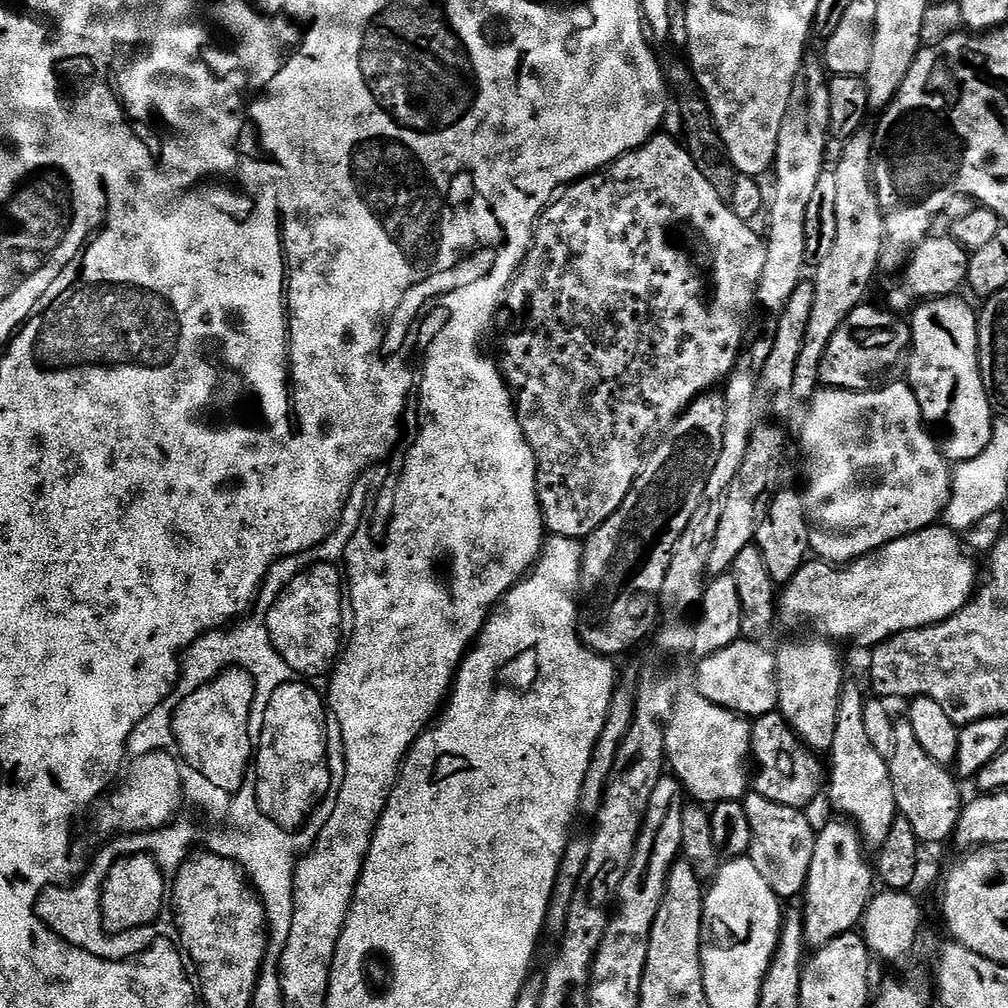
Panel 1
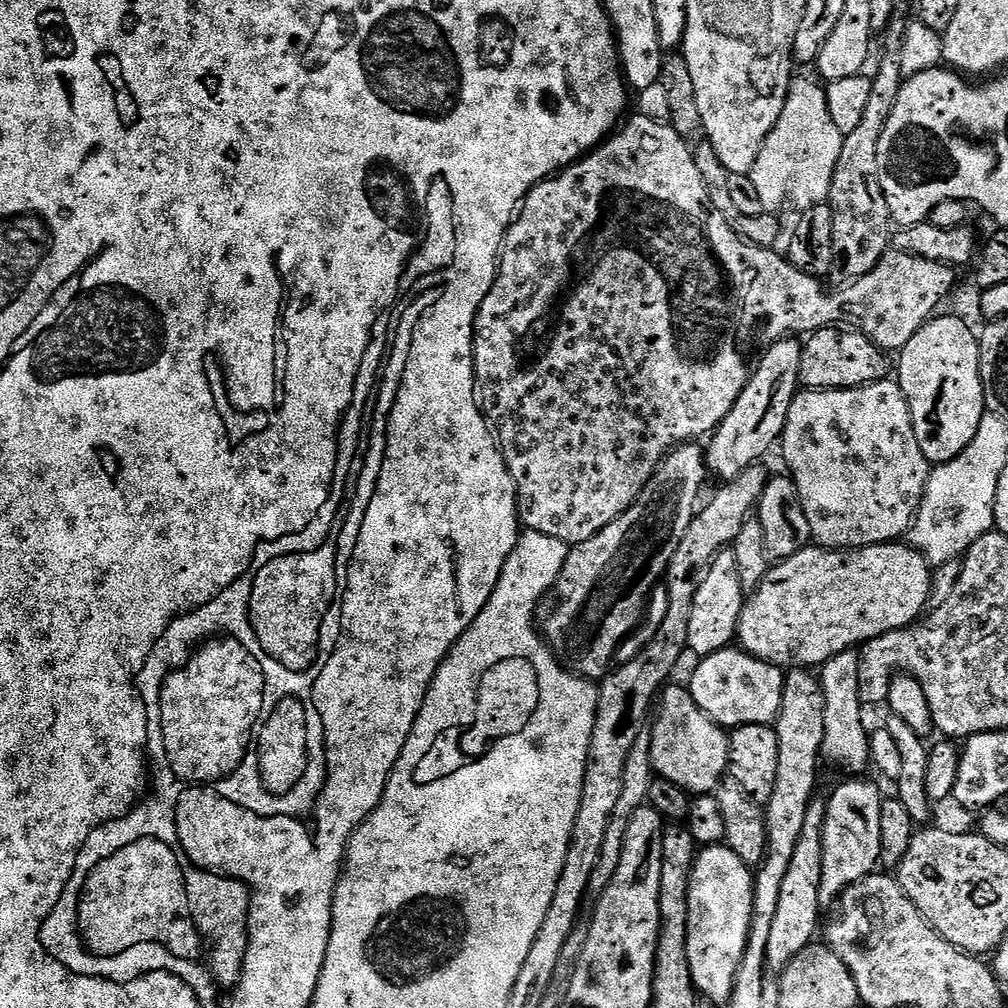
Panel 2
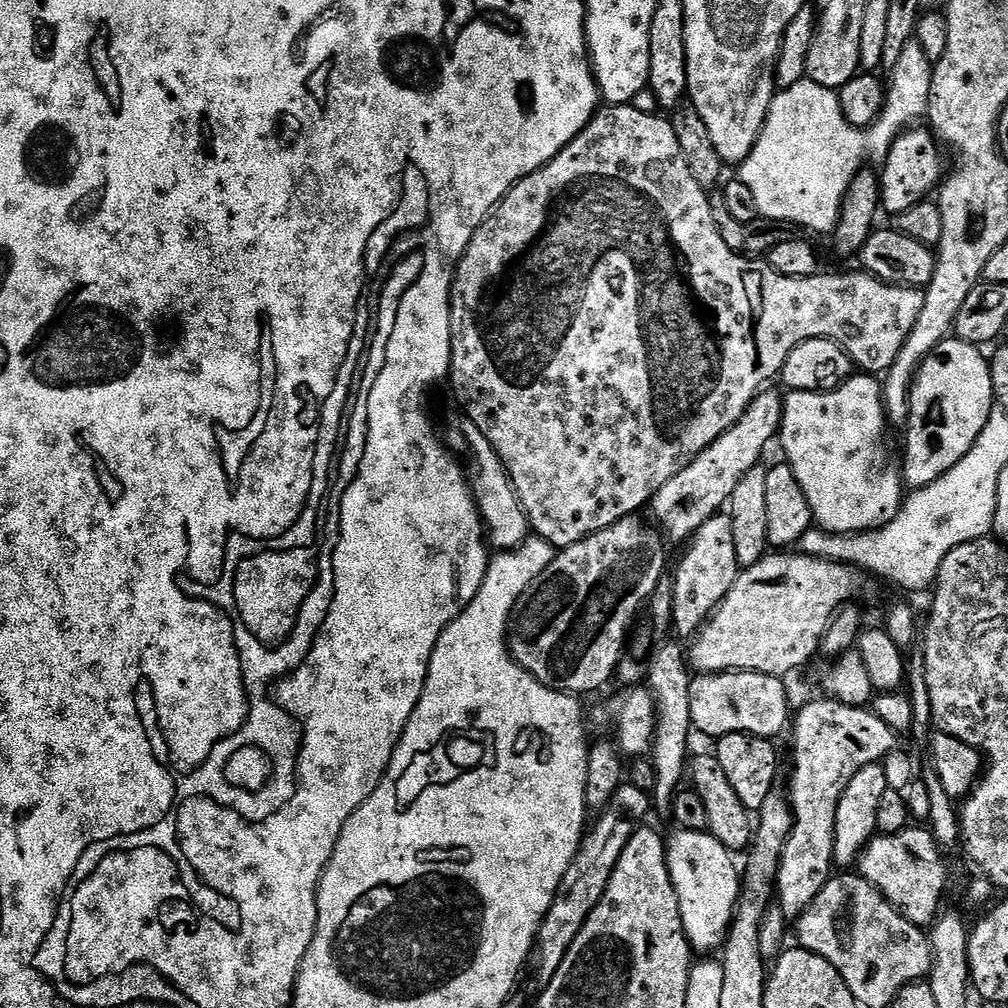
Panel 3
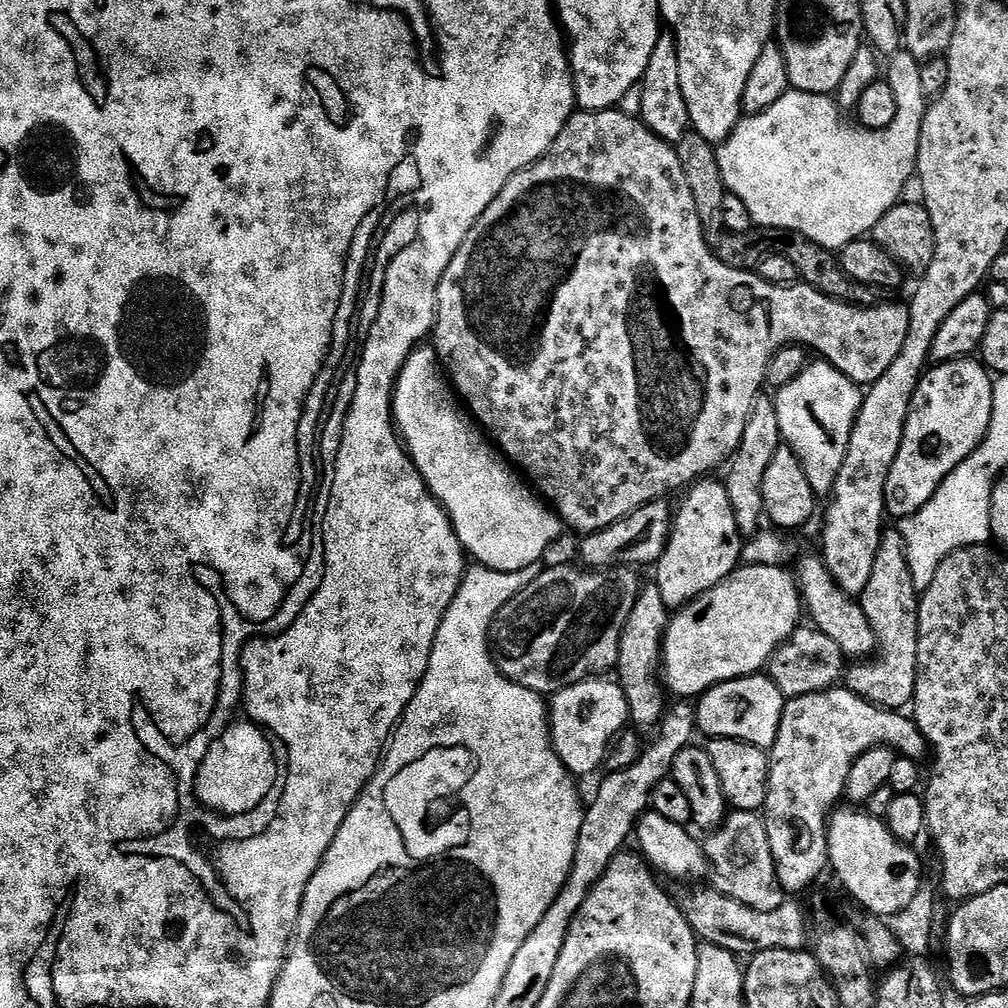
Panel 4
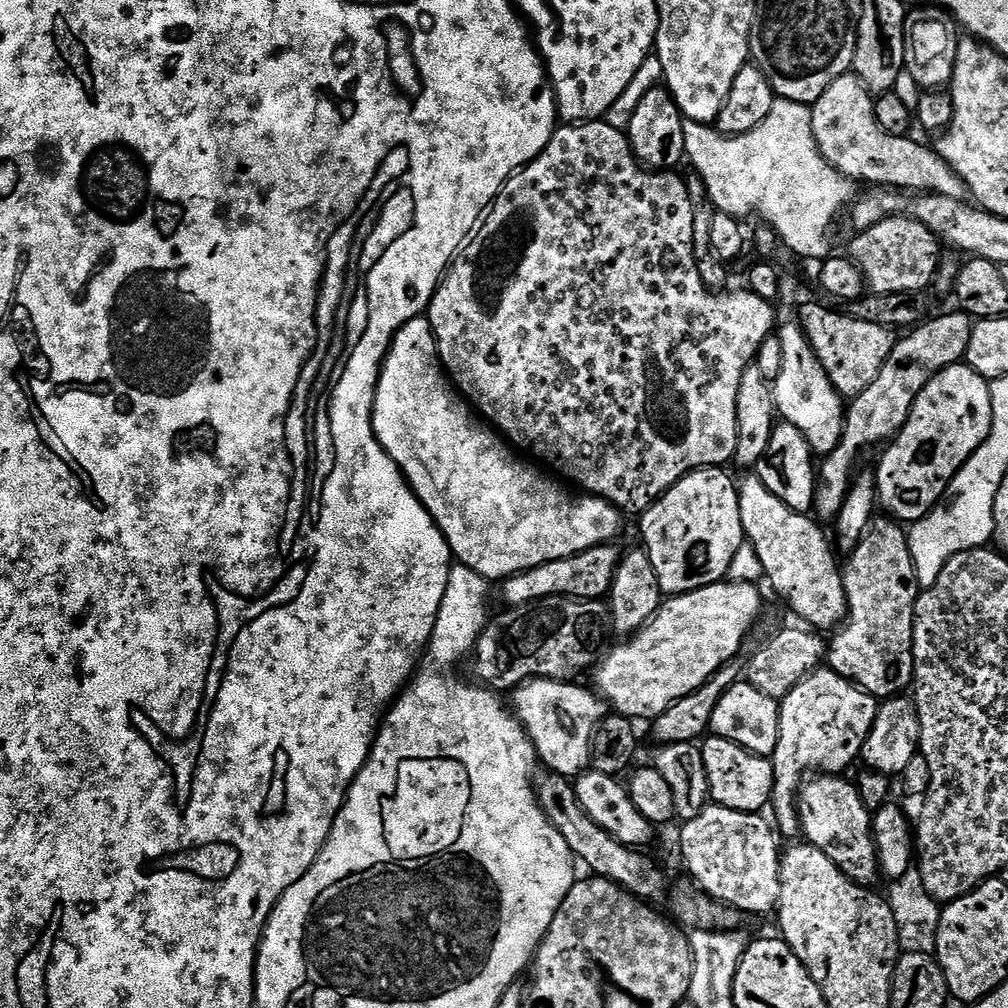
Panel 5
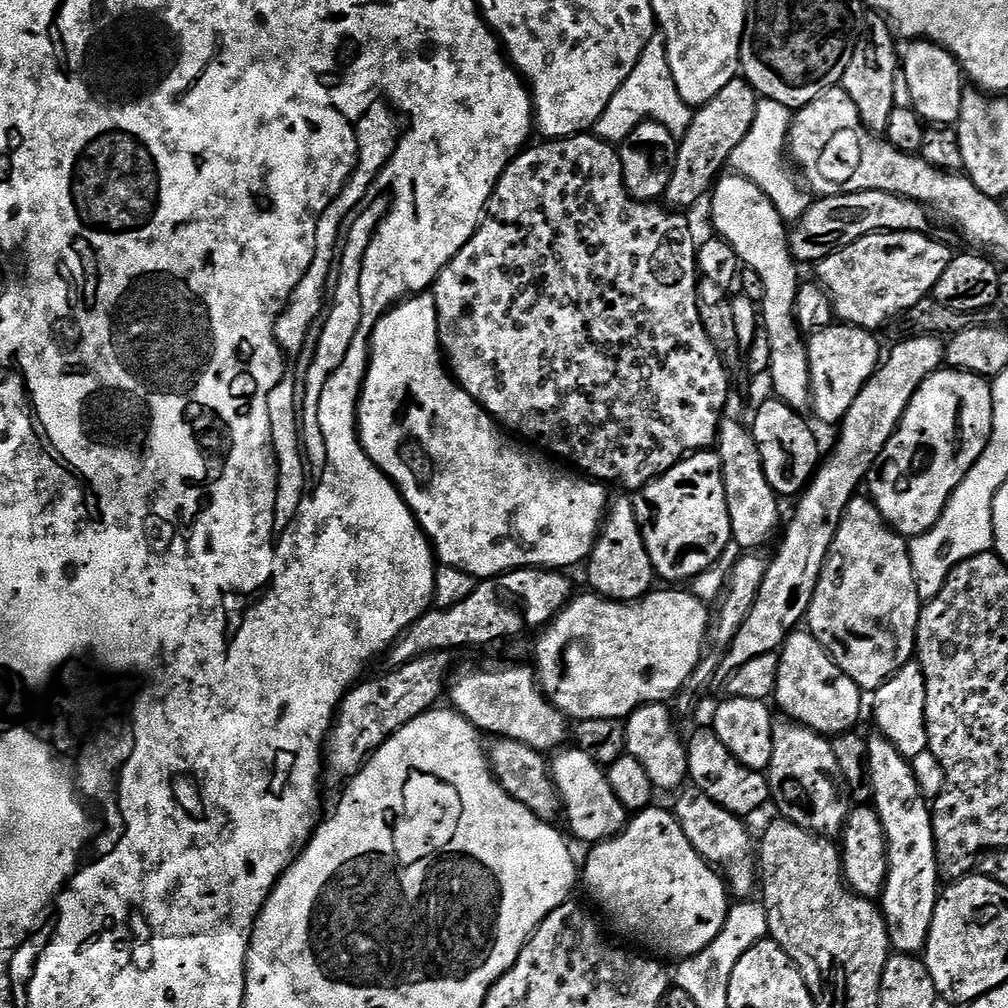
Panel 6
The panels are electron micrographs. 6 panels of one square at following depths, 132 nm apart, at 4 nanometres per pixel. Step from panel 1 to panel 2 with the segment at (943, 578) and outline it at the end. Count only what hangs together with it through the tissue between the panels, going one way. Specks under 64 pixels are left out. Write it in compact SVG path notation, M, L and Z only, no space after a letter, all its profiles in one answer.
M908 542L851 550L819 546L803 548L798 554L773 563L764 581L747 597L740 615L739 647L751 656L777 666L822 666L847 648L863 646L882 634L917 623L928 607L933 571L928 559Z

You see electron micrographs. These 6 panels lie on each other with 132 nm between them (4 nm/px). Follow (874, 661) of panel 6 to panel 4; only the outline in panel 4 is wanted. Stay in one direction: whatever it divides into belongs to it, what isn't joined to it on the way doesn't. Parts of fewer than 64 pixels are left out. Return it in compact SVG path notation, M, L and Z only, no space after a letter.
M899 530L885 531L874 572L858 603L866 614L876 635L876 651L867 662L856 662L845 671L843 687L858 694L866 702L879 708L904 710L909 707L916 693L916 667L918 666L918 614L920 596L910 574L908 554Z

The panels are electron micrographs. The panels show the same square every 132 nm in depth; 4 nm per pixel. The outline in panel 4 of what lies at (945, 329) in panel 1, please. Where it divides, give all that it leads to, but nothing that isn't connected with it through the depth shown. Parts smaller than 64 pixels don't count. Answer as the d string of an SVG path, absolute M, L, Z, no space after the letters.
M976 358L940 362L925 372L912 399L902 446L898 449L898 458L894 458L894 466L890 466L890 478L886 478L884 506L889 517L916 515L918 510L922 510L922 506L926 506L926 502L930 502L930 498L934 498L944 479L984 441L994 406L993 383L988 369Z

